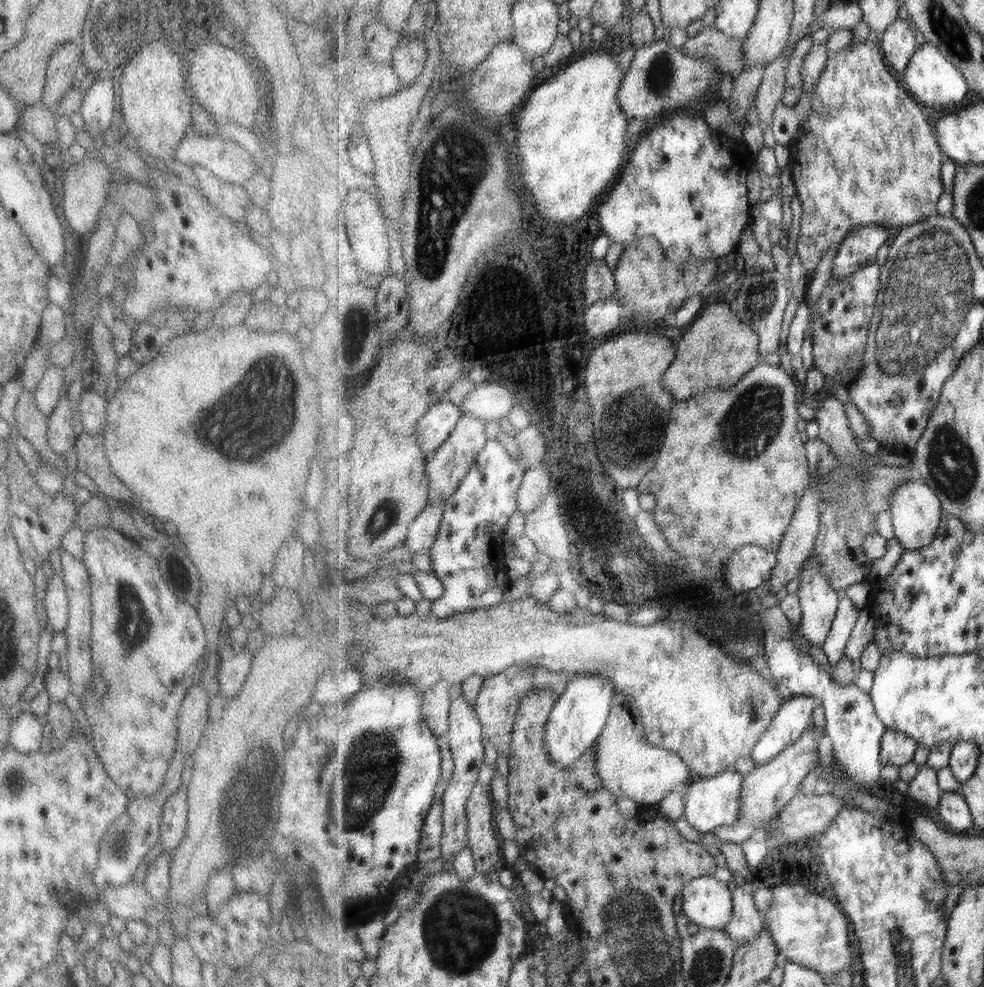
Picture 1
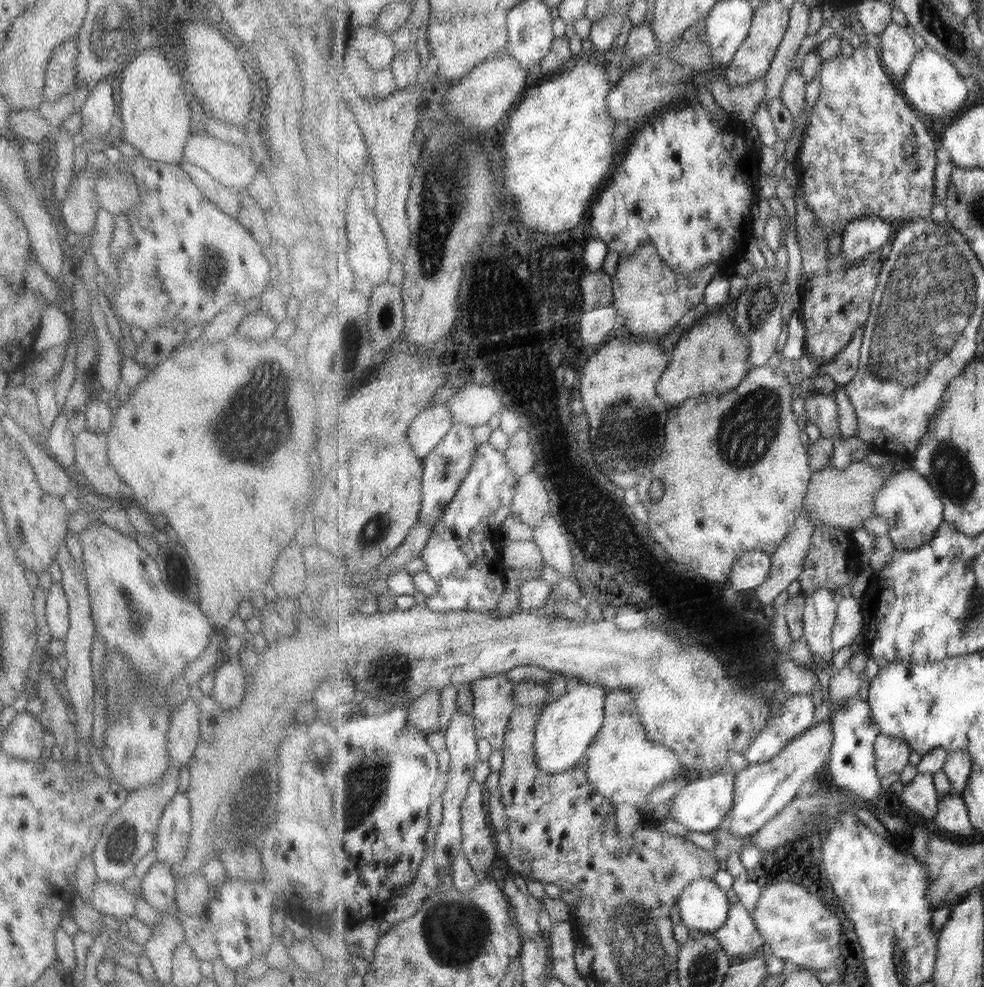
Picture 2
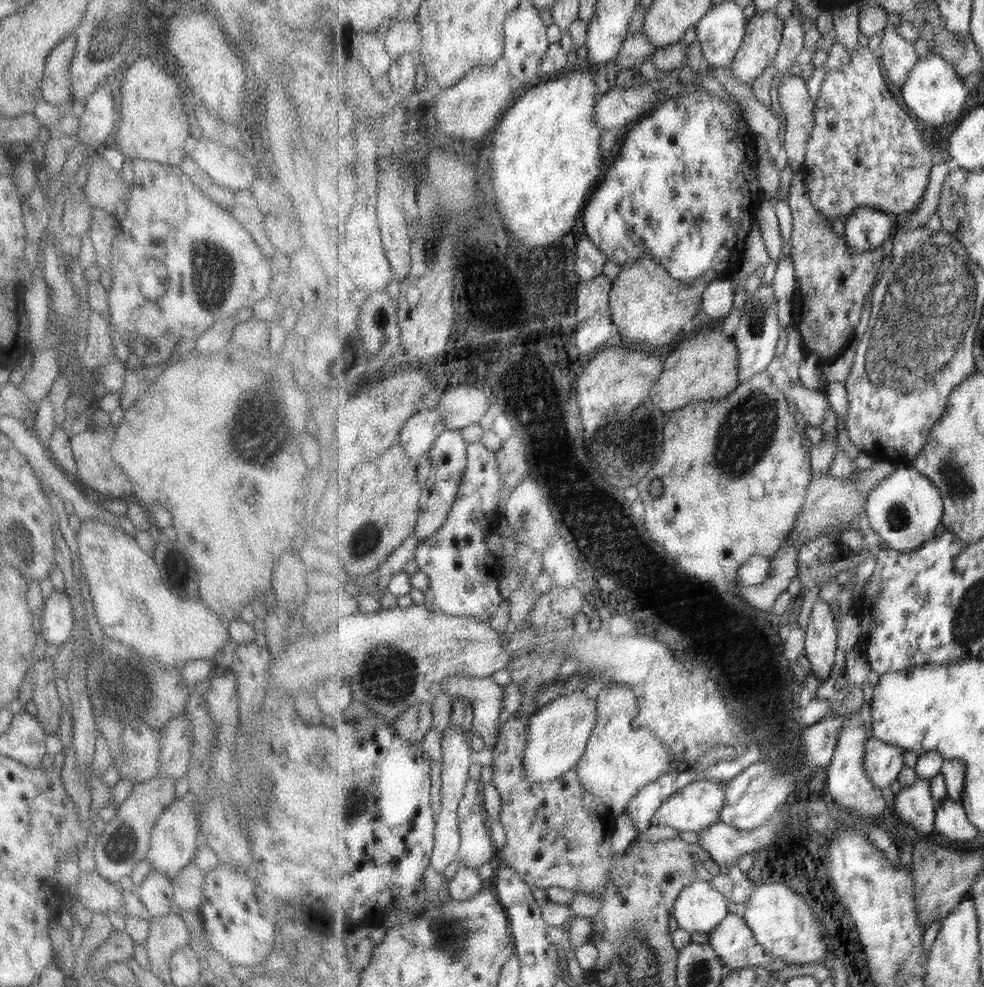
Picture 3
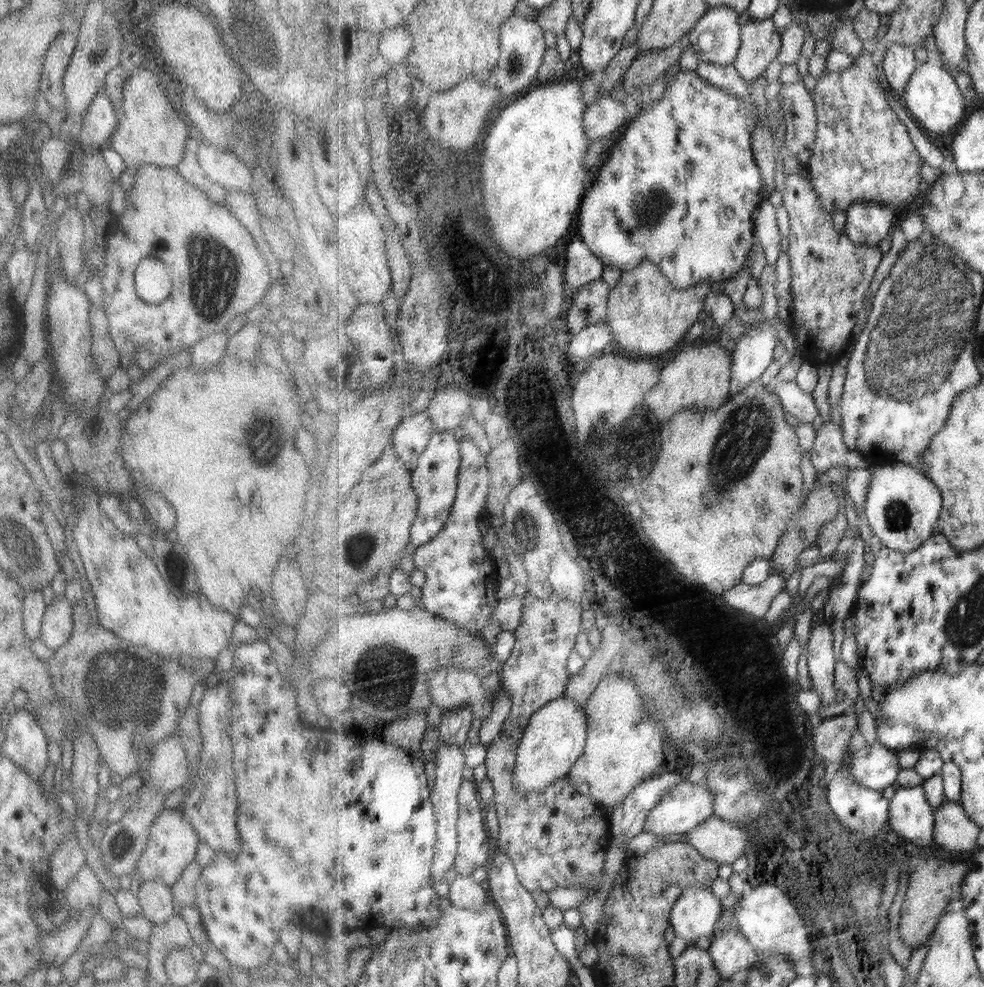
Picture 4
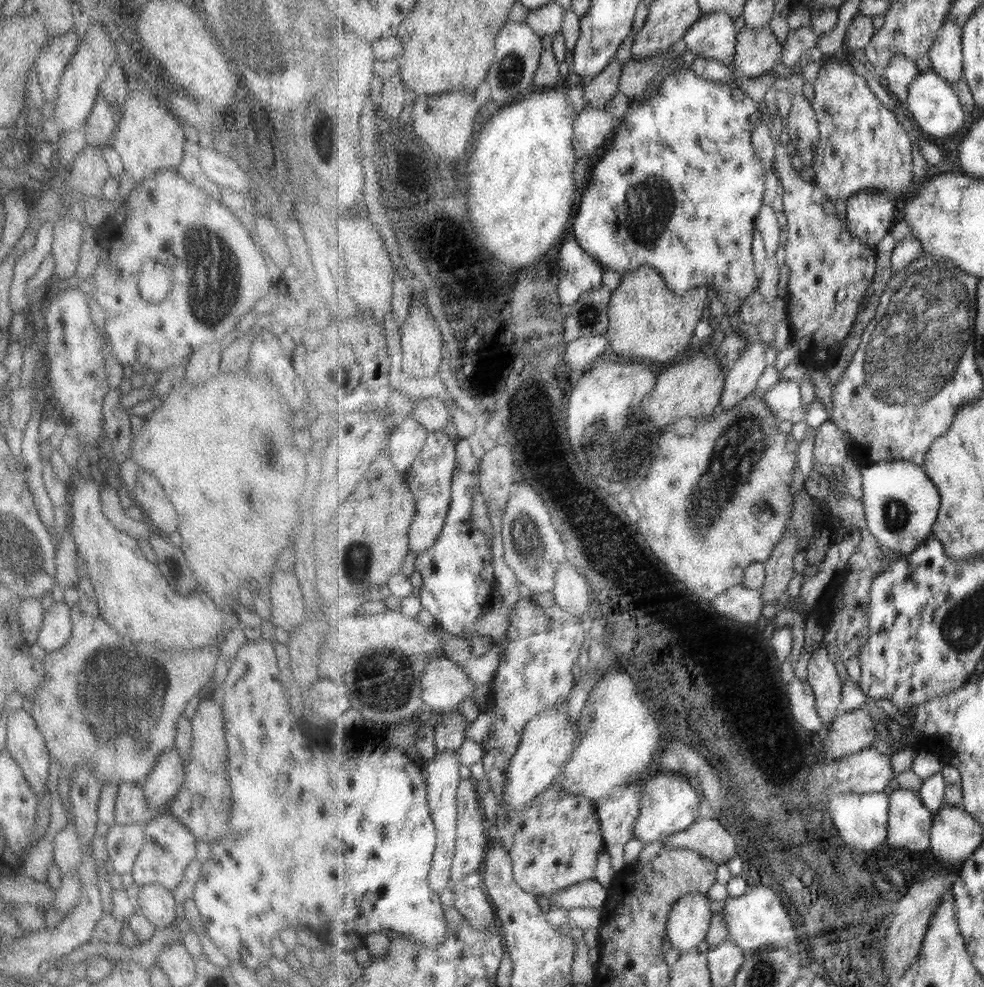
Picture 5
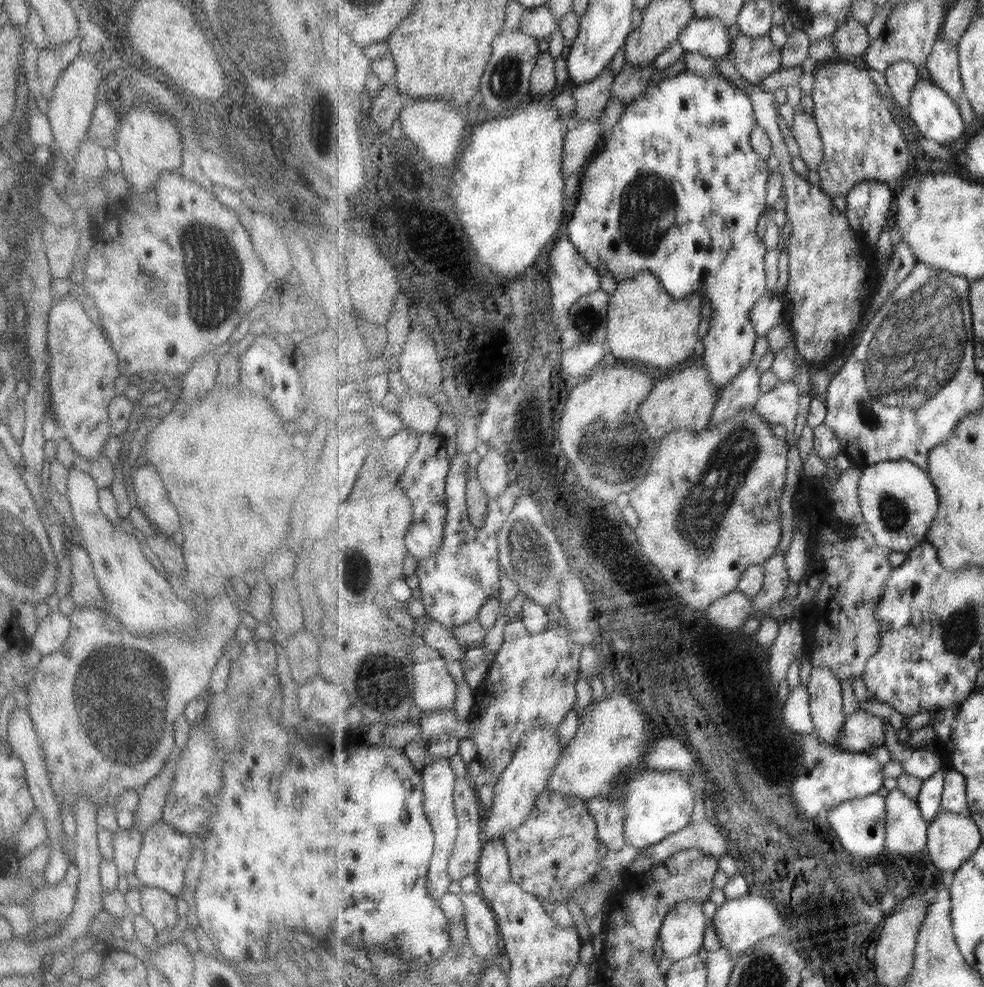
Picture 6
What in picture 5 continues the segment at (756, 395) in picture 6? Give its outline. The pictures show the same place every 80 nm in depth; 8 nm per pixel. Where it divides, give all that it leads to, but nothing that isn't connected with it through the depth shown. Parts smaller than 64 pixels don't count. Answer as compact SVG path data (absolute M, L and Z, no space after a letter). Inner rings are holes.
M749 341L744 353L727 372L719 410L733 408L758 391L758 382L761 380L763 370L767 368L765 350L768 346L771 347L771 343L767 345L763 342Z

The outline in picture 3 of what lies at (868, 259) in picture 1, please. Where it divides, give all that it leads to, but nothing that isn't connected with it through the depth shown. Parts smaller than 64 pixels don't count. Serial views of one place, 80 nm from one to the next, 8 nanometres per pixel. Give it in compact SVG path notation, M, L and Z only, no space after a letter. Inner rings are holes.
M859 208L847 218L843 236L853 252L872 251L894 237L893 220L891 215L875 208Z

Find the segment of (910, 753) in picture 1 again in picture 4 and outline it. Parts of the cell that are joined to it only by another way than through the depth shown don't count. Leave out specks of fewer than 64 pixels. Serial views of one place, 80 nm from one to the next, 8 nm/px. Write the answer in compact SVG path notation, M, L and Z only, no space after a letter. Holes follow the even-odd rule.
M879 740L872 744L861 742L856 746L854 753L849 760L849 773L859 784L871 790L885 790L898 782L898 776L902 770L899 765L899 750L891 750L883 746Z

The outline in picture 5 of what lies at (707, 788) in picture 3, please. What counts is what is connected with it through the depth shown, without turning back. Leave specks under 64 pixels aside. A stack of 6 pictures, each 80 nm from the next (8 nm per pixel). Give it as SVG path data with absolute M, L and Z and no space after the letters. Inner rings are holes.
M662 771L641 782L644 786L643 806L635 823L634 838L642 840L643 844L664 840L676 832L687 830L688 826L701 819L701 789L698 786L693 788L692 782L686 776Z

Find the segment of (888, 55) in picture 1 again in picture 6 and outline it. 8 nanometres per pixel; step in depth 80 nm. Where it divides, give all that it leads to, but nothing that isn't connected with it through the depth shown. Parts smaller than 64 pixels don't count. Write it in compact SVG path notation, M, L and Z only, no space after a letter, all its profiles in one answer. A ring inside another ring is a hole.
M907 61L896 62L886 70L885 80L896 104L903 108L904 113L907 112L907 121L913 122L908 110L912 92L920 81L917 65Z

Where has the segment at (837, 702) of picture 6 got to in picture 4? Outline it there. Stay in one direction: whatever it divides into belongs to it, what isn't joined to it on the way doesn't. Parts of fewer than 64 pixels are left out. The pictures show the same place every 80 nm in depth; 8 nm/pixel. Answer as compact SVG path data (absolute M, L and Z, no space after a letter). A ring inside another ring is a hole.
M825 623L813 627L806 644L806 656L813 680L813 689L821 695L823 705L831 705L837 700L835 688L835 648L833 648L833 630Z

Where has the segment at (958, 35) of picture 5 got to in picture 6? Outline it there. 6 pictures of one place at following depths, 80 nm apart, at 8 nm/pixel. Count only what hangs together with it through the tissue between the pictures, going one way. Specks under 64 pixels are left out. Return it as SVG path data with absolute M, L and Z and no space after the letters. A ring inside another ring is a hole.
M941 35L934 44L926 62L930 78L955 101L964 94L964 84L960 73L960 60L957 44L950 44Z

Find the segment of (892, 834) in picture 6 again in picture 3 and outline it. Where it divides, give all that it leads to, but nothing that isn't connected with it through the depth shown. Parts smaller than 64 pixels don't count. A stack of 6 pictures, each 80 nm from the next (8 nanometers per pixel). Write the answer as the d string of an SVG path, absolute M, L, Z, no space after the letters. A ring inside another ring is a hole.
M920 778L913 786L902 787L894 797L896 815L923 837L932 836L936 830L938 806L927 778Z

